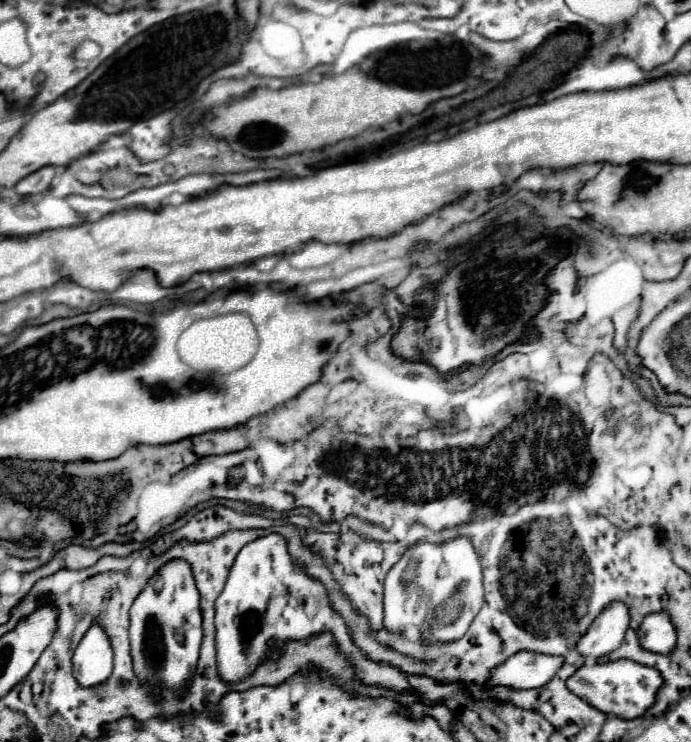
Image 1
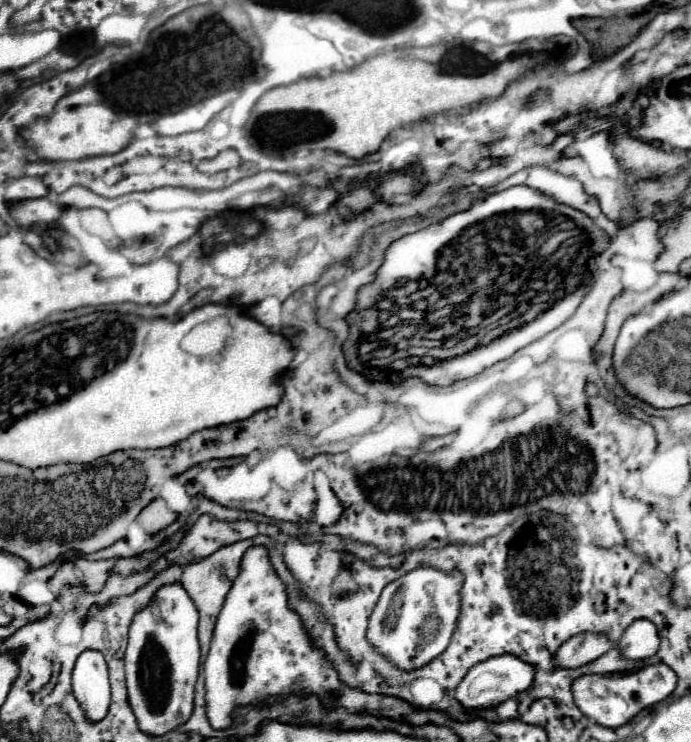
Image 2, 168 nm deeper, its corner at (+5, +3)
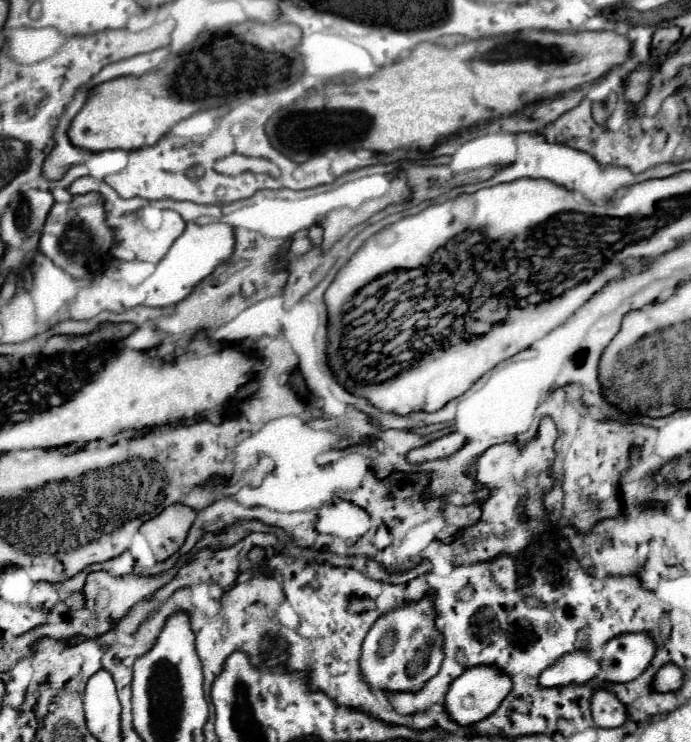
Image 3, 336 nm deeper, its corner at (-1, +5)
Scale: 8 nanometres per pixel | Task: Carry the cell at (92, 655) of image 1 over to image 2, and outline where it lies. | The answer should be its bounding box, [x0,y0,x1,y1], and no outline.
[72,650,110,722]

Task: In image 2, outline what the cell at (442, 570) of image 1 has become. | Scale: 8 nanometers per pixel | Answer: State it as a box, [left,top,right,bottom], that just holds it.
[366,564,464,670]

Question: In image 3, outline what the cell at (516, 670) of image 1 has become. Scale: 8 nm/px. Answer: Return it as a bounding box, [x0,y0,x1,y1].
[444,666,512,726]

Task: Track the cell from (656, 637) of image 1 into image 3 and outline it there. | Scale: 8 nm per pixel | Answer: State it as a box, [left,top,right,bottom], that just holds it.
[600,634,656,682]

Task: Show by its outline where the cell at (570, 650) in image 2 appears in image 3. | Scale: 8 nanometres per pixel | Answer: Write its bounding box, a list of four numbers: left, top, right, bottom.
[538,652,600,688]

